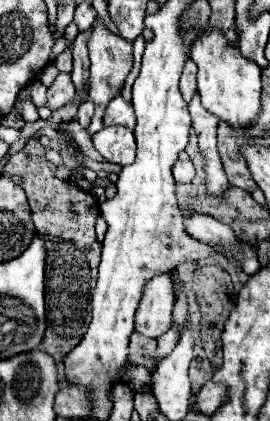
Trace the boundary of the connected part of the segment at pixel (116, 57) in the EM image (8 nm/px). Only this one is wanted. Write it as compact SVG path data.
M96 18L92 30L90 30L90 40L88 40L88 50L90 50L90 84L88 84L88 96L90 100L96 104L96 112L92 116L92 122L88 126L88 136L94 136L104 124L102 124L102 116L104 116L104 110L108 106L108 102L120 94L122 86L124 86L124 80L126 76L130 74L132 70L132 42L126 42L118 36L114 36L102 18Z

